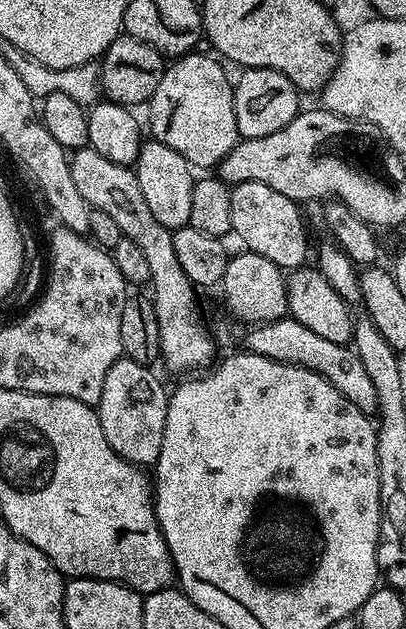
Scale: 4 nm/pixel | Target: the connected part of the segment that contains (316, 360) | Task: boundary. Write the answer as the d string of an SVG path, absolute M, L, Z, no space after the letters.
M291 316L247 326L230 322L216 323L215 326L212 326L213 333L219 339L221 339L220 337L226 338L230 334L232 341L242 345L239 347L245 348L256 356L268 356L268 360L308 368L312 372L324 376L324 380L328 380L328 384L332 384L332 388L336 388L336 392L340 392L348 400L352 400L352 404L356 404L356 408L360 408L362 414L370 416L377 411L376 384L372 384L367 369L364 368L364 364L360 364L360 356L349 345L324 340L322 336L318 336Z

